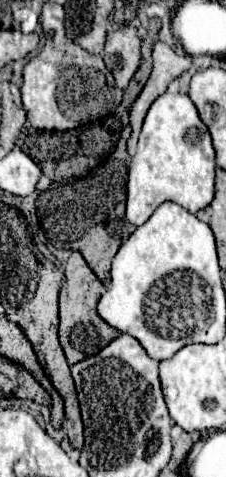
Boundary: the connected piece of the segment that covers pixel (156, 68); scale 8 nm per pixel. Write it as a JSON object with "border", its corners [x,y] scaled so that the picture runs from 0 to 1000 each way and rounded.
{"border":[[[695,88],[677,96],[677,151],[642,176],[642,184],[624,189],[624,197],[606,201],[606,210],[580,222],[580,289],[562,298],[562,319],[588,327],[597,323],[597,306],[606,306],[606,285],[624,273],[624,260],[642,252],[642,239],[659,231],[659,222],[677,218],[677,210],[695,201],[712,201],[748,172],[774,168],[783,159],[801,159],[819,147],[845,143],[845,122],[827,117],[792,117],[757,105],[757,96],[739,96],[730,88]]]}

